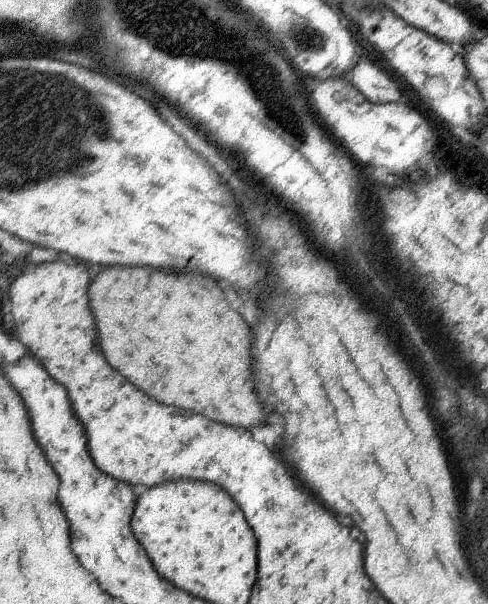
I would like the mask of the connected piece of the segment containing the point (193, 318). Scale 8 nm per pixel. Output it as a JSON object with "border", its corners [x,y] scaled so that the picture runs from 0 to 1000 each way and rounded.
{"border":[[[234,440],[234,444],[221,444],[213,447],[189,470],[189,510],[201,523],[201,540],[205,540],[205,553],[209,553],[209,576],[221,589],[221,596],[230,599],[230,606],[250,616],[262,629],[270,629],[283,642],[291,642],[295,649],[303,649],[316,662],[332,666],[332,669],[352,669],[352,672],[365,672],[365,675],[377,675],[377,679],[389,679],[389,682],[406,682],[430,695],[451,695],[459,702],[471,702],[471,705],[484,705],[484,709],[500,709],[500,712],[512,712],[512,709],[537,709],[549,702],[549,692],[553,692],[553,682],[537,662],[529,659],[525,652],[525,639],[520,639],[520,629],[516,629],[516,583],[512,583],[512,573],[516,573],[516,550],[512,550],[512,540],[496,530],[492,520],[484,520],[455,477],[447,477],[443,467],[434,467],[430,460],[418,460],[418,457],[406,457],[406,454],[385,454],[385,457],[369,457],[369,454],[357,454],[357,450],[320,450],[311,444],[250,444],[250,440]]]}

